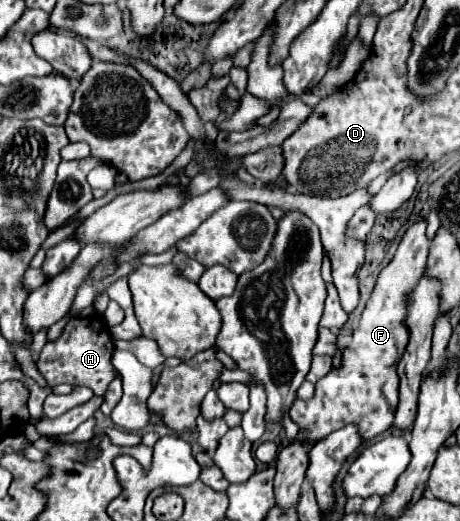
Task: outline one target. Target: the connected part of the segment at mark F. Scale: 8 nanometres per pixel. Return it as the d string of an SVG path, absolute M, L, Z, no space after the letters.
M427 219L411 223L405 231L395 257L379 273L375 291L367 301L359 327L353 331L353 341L341 355L341 365L333 367L325 377L315 383L311 399L293 401L289 415L303 431L305 441L321 441L331 431L341 429L347 423L357 423L365 441L375 439L393 425L397 401L399 401L399 377L397 363L405 351L409 331L405 327L405 297L415 289L421 273L425 273L429 257Z

